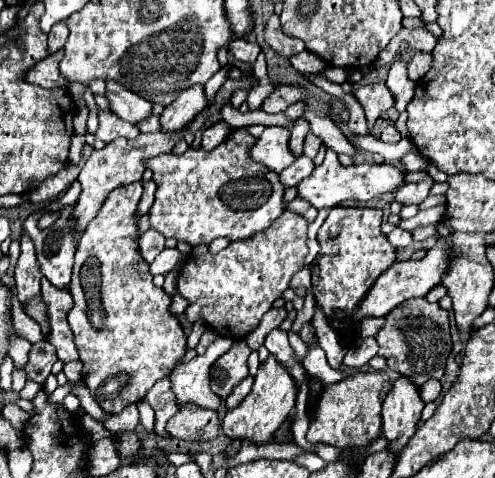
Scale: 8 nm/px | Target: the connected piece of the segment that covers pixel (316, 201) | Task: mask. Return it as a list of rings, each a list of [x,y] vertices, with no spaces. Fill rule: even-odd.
[[[334,150],[326,152],[326,158],[320,166],[314,168],[308,180],[302,180],[298,188],[298,196],[306,198],[314,208],[332,208],[344,200],[370,200],[388,192],[398,190],[404,184],[404,172],[398,170],[394,164],[382,166],[342,166],[336,158]]]

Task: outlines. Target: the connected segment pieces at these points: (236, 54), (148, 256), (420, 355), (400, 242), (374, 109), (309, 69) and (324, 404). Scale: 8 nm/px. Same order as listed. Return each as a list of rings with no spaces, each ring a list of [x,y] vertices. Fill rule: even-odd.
[[[234,38],[228,44],[228,50],[230,50],[232,58],[236,58],[240,62],[246,62],[246,64],[254,64],[258,54],[260,54],[260,46],[256,42],[248,42],[244,38]]]
[[[154,228],[144,232],[140,236],[140,252],[142,252],[144,260],[152,262],[164,250],[164,242],[166,242],[166,238],[160,232],[156,232]]]
[[[410,298],[388,312],[384,320],[384,326],[376,334],[376,342],[380,346],[378,354],[390,358],[388,368],[412,378],[418,386],[430,378],[440,380],[444,374],[446,358],[452,350],[448,310],[442,310],[440,304],[430,304],[426,298]]]
[[[394,228],[394,232],[388,234],[388,240],[390,240],[390,244],[392,244],[394,248],[406,248],[406,246],[410,246],[410,244],[414,242],[412,232],[406,232],[406,230],[402,230],[402,228]]]
[[[366,84],[366,86],[356,86],[354,90],[356,100],[362,104],[368,126],[374,126],[376,118],[380,116],[380,112],[388,110],[388,98],[392,98],[392,94],[388,92],[386,84]]]
[[[304,50],[304,52],[296,54],[296,56],[292,56],[292,58],[290,58],[290,64],[292,64],[298,72],[302,72],[302,74],[320,74],[320,72],[324,72],[324,70],[328,68],[328,64],[326,64],[324,60],[320,60],[316,54],[312,54],[312,52],[308,52],[308,50]]]
[[[356,372],[336,384],[324,386],[314,406],[308,412],[310,428],[306,432],[308,442],[324,442],[336,448],[344,446],[364,446],[380,434],[382,418],[380,418],[380,390],[384,378],[380,372]]]

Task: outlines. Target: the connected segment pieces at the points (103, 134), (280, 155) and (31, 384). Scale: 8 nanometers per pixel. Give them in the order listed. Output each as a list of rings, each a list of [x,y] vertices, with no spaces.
[[[100,110],[100,126],[98,126],[98,132],[94,134],[96,138],[100,138],[104,142],[112,142],[118,136],[136,138],[138,134],[140,134],[140,130],[138,130],[136,124],[128,124],[128,122],[116,118],[112,112]]]
[[[268,126],[260,136],[256,146],[250,150],[256,162],[262,162],[274,172],[282,172],[298,156],[290,150],[290,130],[284,126]]]
[[[27,379],[24,388],[19,392],[18,396],[21,399],[32,400],[41,389],[41,384]]]

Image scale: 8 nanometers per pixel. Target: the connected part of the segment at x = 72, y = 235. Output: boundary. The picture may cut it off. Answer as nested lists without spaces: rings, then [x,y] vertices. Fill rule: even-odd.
[[[74,204],[70,206],[64,206],[58,210],[58,218],[56,222],[50,226],[50,228],[38,228],[38,220],[42,216],[46,216],[48,212],[46,210],[40,210],[40,212],[34,212],[30,214],[24,222],[22,222],[22,228],[24,232],[30,236],[30,240],[34,242],[36,246],[36,258],[38,258],[38,264],[40,264],[40,272],[58,288],[68,288],[70,284],[70,274],[72,274],[72,264],[74,264],[74,252],[76,252],[76,246],[78,246],[78,232],[76,232],[76,224],[74,224]]]

